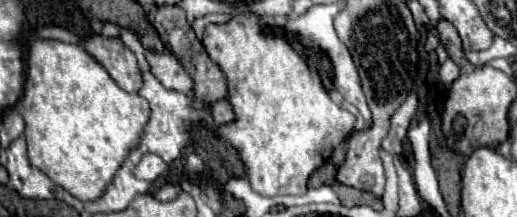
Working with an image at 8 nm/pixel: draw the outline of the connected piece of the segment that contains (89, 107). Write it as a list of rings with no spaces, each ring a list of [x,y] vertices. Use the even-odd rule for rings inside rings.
[[[37,39],[27,53],[27,81],[19,113],[25,119],[31,165],[77,199],[97,199],[103,195],[103,187],[115,177],[131,147],[139,143],[139,131],[147,123],[147,101],[139,93],[123,91],[81,45]]]

